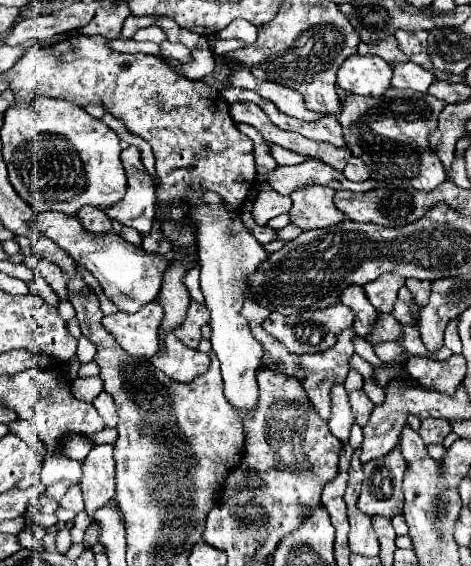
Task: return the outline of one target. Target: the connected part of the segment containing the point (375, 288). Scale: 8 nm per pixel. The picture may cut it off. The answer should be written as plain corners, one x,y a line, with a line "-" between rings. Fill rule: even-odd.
385,273
381,277
377,277
375,281
363,285
367,299
371,301
371,305
377,311
383,313
391,313
391,307
397,299
397,291
399,287
405,285
405,279
401,275
393,275
393,273

